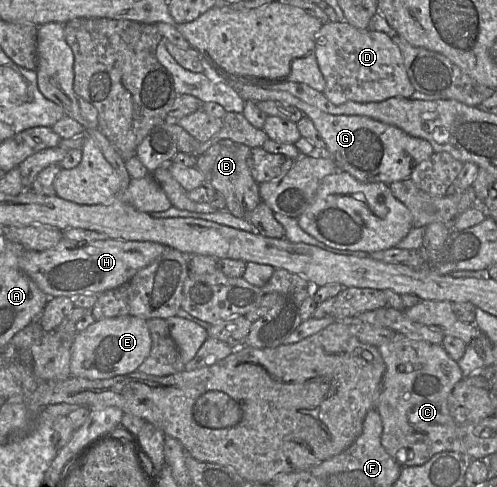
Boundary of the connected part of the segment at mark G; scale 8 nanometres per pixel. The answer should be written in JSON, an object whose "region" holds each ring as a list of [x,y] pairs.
{"region":[[[244,85],[237,89],[244,101],[281,101],[298,108],[309,117],[325,142],[325,149],[315,149],[316,156],[328,156],[337,166],[363,183],[382,182],[390,185],[410,178],[415,167],[432,156],[431,144],[422,138],[408,135],[400,128],[365,116],[332,115],[309,105],[287,91]]]}

